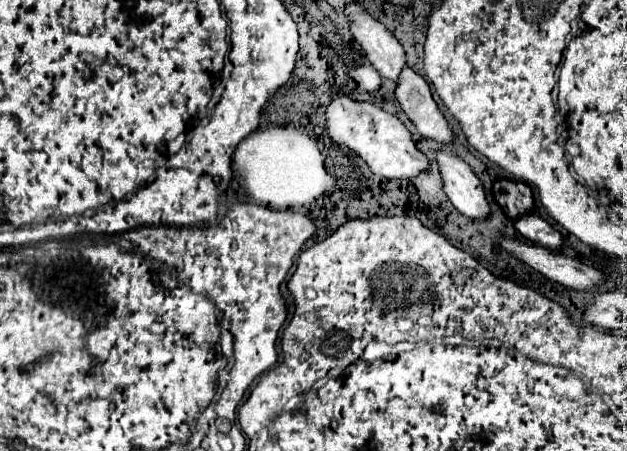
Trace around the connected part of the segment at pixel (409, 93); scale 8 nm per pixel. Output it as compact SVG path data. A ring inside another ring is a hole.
M405 68L401 72L401 80L397 82L395 94L403 112L425 138L435 140L439 144L449 144L457 140L457 134L453 132L447 118L433 100L429 84L411 68Z

